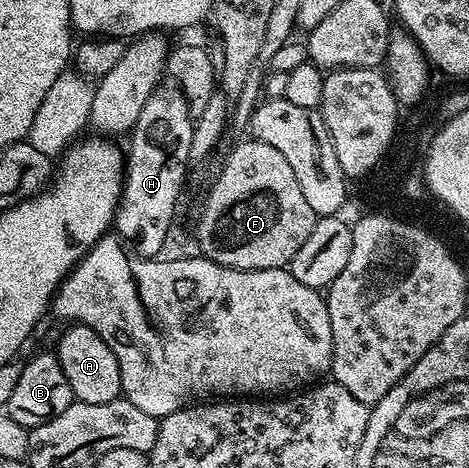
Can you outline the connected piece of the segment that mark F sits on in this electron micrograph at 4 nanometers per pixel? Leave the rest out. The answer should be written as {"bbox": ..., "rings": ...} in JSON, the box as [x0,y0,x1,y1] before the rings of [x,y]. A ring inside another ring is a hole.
{"bbox":[196,138,318,270],"rings":[[[255,138],[247,139],[225,158],[208,192],[200,225],[196,228],[196,240],[201,248],[199,251],[206,260],[238,270],[283,268],[291,265],[302,242],[310,238],[310,230],[314,230],[318,217],[314,210],[310,210],[306,194],[302,194],[302,186],[298,186],[298,178],[294,178],[294,170],[290,170],[290,162],[286,162],[286,158],[282,158],[274,146]]]}

